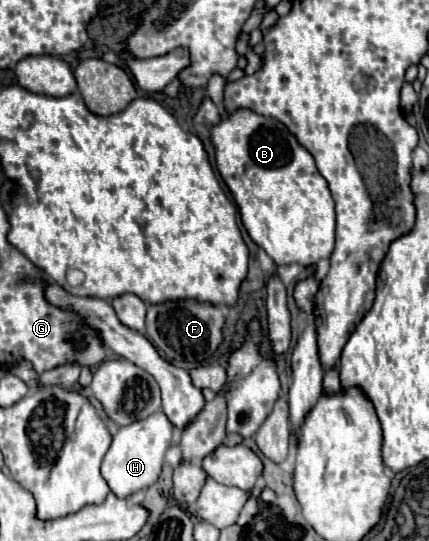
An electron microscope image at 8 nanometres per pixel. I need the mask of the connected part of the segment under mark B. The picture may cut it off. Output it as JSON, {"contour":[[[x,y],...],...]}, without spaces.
{"contour":[[[247,108],[225,112],[221,122],[209,128],[209,134],[215,146],[217,168],[239,206],[241,222],[251,240],[261,246],[277,266],[291,262],[311,266],[321,258],[329,258],[335,242],[335,204],[325,178],[315,168],[315,160],[309,150],[305,150],[281,122]]]}

